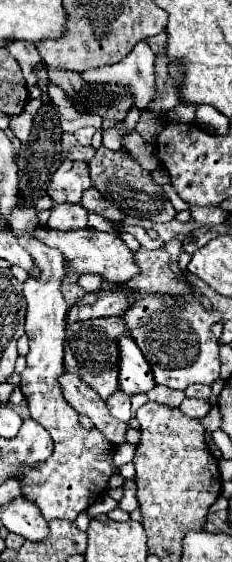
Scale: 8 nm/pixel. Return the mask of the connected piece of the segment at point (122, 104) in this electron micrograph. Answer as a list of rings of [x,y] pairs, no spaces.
[[[88,83],[84,93],[68,97],[72,105],[84,105],[88,113],[100,115],[106,121],[124,121],[134,107],[134,97],[126,85],[118,83]]]

